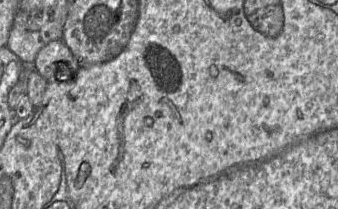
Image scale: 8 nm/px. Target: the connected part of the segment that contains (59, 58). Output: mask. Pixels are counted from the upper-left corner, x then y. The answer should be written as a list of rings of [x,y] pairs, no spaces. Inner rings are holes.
[[[53,40],[45,45],[38,52],[33,65],[29,67],[35,69],[47,81],[57,81],[61,76],[56,72],[58,65],[64,65],[64,71],[69,73],[76,72],[77,66],[81,66],[63,40]]]

